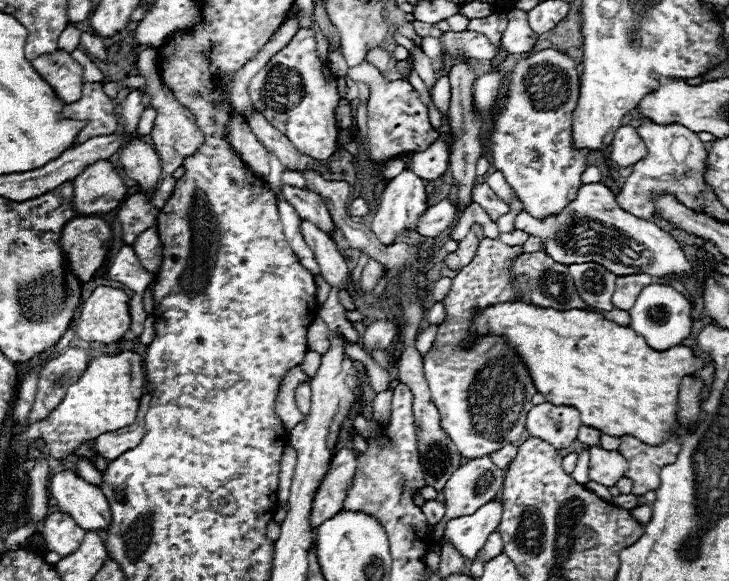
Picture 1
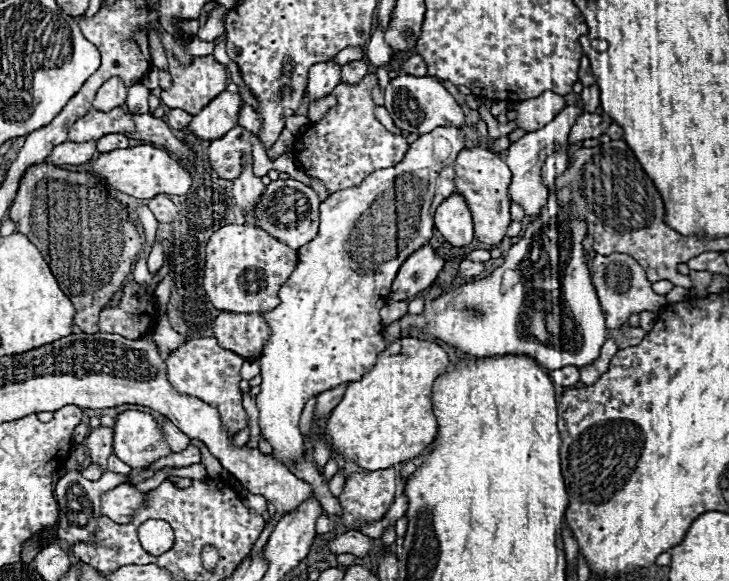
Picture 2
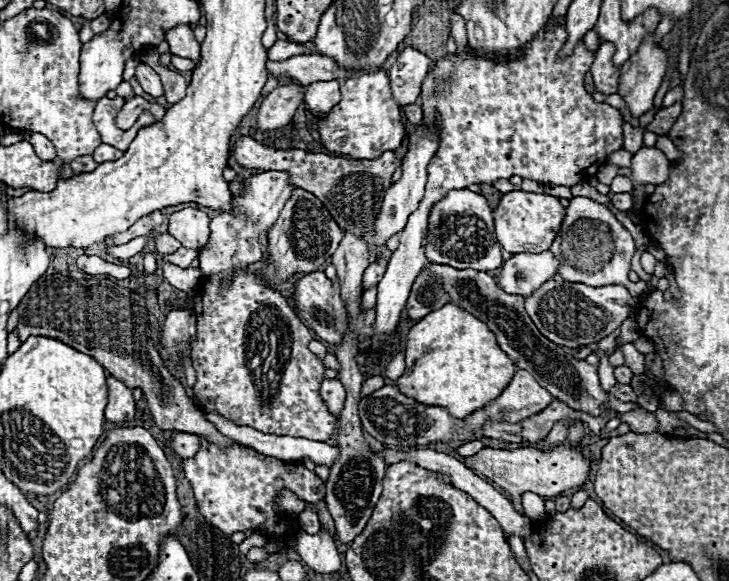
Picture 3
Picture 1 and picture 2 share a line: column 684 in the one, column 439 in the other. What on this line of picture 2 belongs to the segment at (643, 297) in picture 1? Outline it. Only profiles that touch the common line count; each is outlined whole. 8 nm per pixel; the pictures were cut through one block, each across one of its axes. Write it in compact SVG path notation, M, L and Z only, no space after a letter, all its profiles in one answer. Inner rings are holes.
M560 190L558 196L550 196L542 214L526 228L520 242L516 242L504 258L504 264L496 268L488 278L468 280L458 290L452 290L434 302L426 302L424 314L406 314L398 322L392 322L386 332L390 340L402 338L400 334L416 326L422 332L428 326L428 334L444 340L460 352L472 356L506 356L506 354L526 354L534 358L546 370L558 370L564 366L588 366L592 364L606 340L604 312L600 308L592 278L586 266L582 238L586 236L586 224L574 220L568 210L560 208L560 202L570 200L570 190Z

